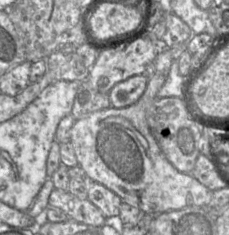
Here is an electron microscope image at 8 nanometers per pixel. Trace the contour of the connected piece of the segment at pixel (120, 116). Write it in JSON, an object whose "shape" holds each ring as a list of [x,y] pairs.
{"shape":[[[159,47],[154,59],[155,73],[148,78],[146,89],[137,102],[124,108],[111,106],[80,118],[70,131],[78,165],[88,177],[149,215],[188,206],[205,207],[212,198],[212,191],[191,173],[182,173],[169,162],[147,123],[147,110],[167,79],[172,61],[170,49]]]}

